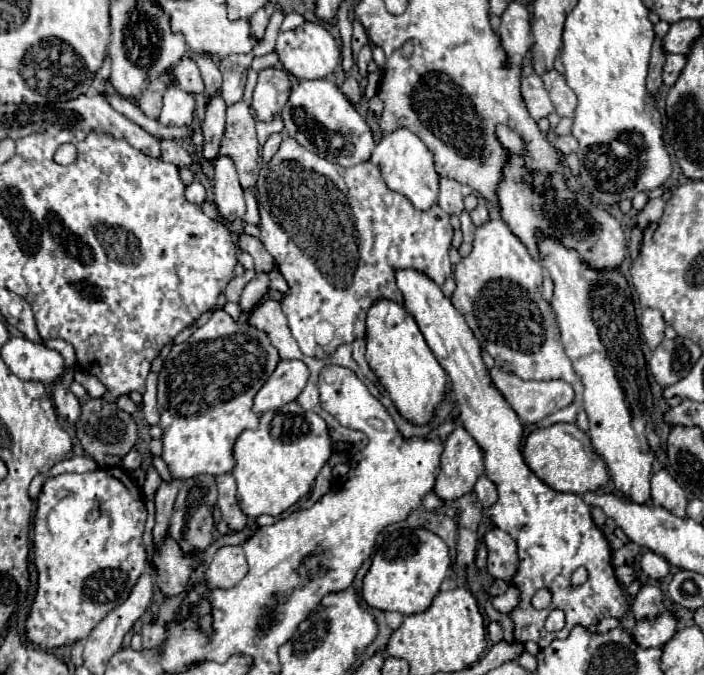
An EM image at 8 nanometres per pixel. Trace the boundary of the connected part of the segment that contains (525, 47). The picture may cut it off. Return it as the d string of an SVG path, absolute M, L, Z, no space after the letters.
M511 1L501 15L501 45L507 53L509 65L519 65L527 51L531 49L531 23L529 23L529 13L523 3Z

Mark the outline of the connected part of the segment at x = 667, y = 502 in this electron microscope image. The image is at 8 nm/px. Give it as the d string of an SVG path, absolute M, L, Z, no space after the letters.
M665 469L653 473L651 477L651 501L657 507L663 507L679 517L685 517L685 507L687 507L685 490Z

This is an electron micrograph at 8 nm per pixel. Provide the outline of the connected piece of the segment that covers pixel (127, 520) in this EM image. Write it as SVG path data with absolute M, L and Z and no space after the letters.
M95 469L89 473L63 473L45 481L37 497L35 513L35 565L39 571L37 595L27 619L27 637L41 649L71 645L91 633L91 629L117 605L121 605L141 573L147 569L143 545L147 509L139 487L123 469Z

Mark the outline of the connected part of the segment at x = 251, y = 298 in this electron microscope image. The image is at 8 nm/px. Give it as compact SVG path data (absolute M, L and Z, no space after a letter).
M261 273L257 279L253 279L253 281L245 287L245 291L243 291L243 295L241 295L241 301L239 301L241 309L243 309L243 311L251 311L251 309L265 297L267 287L269 287L267 273Z

